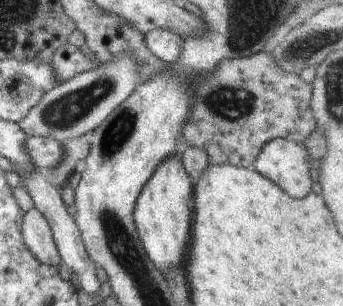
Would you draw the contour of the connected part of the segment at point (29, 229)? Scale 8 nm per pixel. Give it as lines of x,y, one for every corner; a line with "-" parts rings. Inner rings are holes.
32,208
24,212
22,236
24,244
38,262
61,266
62,259
55,245
51,226
38,209

